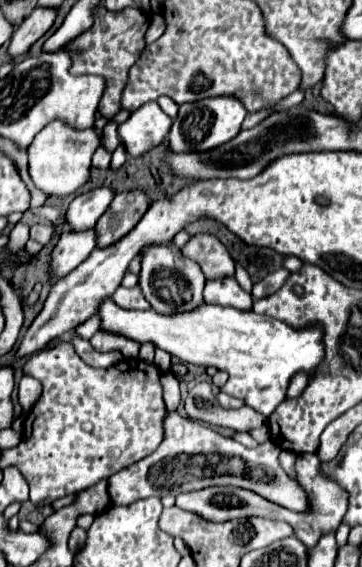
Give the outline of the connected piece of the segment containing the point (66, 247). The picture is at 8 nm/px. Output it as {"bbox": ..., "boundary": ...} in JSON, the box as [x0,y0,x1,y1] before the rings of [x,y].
{"bbox":[48,230,96,280],"boundary":[[[94,230],[86,232],[62,232],[60,240],[50,252],[50,264],[48,264],[48,276],[50,280],[60,280],[66,276],[66,272],[72,272],[82,260],[86,260],[86,254],[90,254],[96,248],[96,236]]]}

